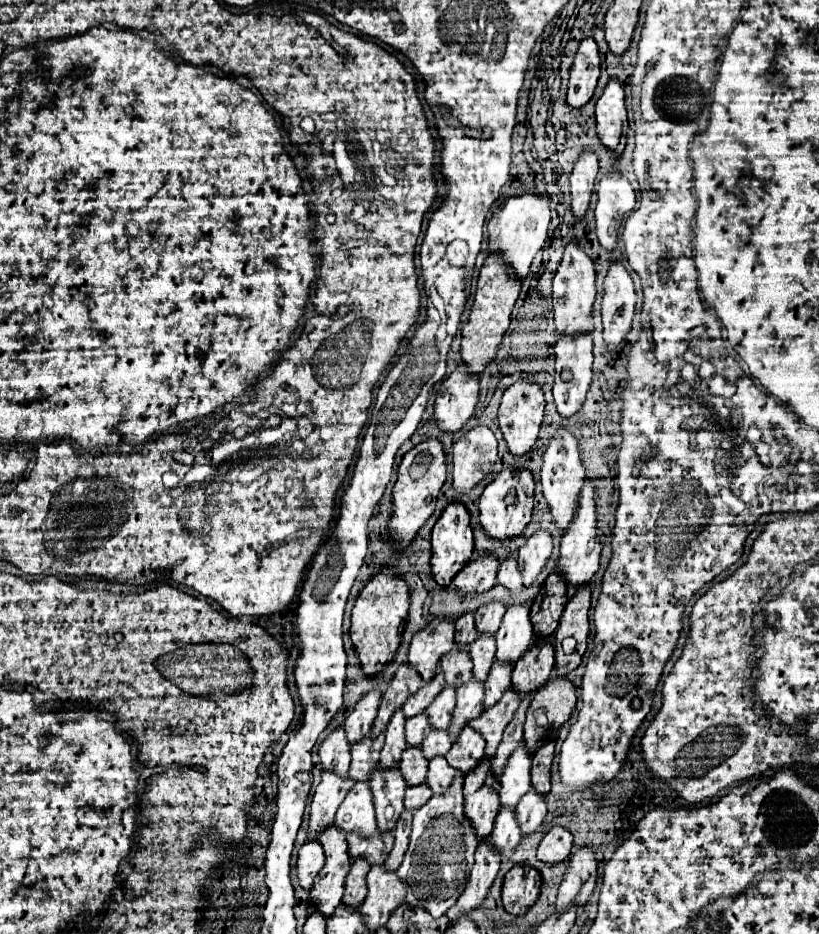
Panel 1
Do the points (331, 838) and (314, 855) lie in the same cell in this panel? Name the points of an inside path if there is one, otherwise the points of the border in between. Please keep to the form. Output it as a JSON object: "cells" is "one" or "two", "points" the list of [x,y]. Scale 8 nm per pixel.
{"cells":"two","points":[[310,890],[314,879],[320,874],[320,871],[322,871],[326,864],[324,848],[318,840]]}

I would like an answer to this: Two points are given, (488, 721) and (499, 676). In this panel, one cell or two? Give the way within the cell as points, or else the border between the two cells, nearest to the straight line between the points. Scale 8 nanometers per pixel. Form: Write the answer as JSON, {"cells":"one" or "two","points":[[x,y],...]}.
{"cells":"two","points":[[485,708],[492,707],[492,705],[495,705],[502,698],[504,691],[506,691],[506,689],[509,689],[512,686]]}

